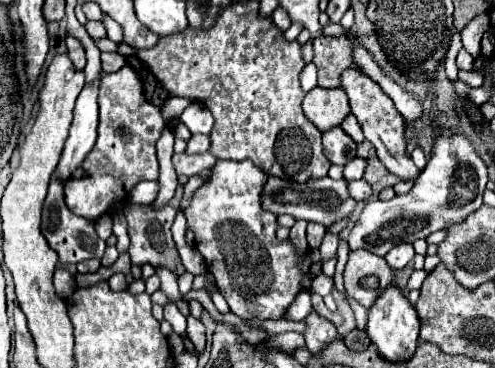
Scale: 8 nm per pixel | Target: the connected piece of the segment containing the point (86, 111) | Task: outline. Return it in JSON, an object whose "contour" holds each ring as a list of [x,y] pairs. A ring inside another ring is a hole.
{"contour":[[[103,73],[93,81],[85,83],[81,95],[77,97],[75,105],[75,117],[69,129],[69,137],[61,155],[61,161],[57,165],[57,173],[63,181],[71,177],[71,171],[81,165],[85,155],[93,149],[97,139],[97,125],[99,125],[99,87],[101,87]]]}

